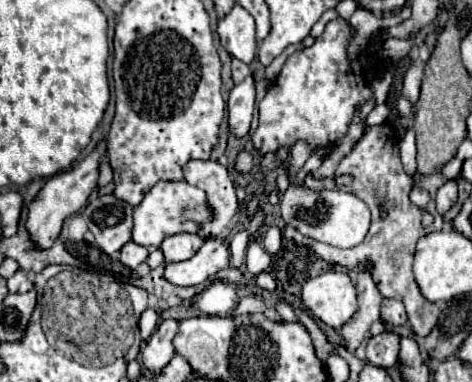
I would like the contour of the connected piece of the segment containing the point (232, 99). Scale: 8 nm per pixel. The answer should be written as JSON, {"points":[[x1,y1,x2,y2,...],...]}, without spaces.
{"points":[[247,76,241,84,237,84,227,100,229,110,229,128,235,136,245,136,249,132,251,116,255,106,255,84,253,76]]}

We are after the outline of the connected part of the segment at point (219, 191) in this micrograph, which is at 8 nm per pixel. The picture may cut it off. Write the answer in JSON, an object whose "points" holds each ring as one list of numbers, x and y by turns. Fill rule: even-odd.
{"points":[[191,160,183,166,183,176,185,180,191,184,191,186,197,186,205,192,205,200,207,200,207,206,211,208,211,214,213,218,209,222,203,222,199,226,199,232,197,236,201,236,203,240,207,238,219,238,224,241,230,241,232,236,237,232,230,232,231,224,235,222,235,225,242,225,242,230,245,229,245,224,240,221,241,218,238,214,239,201,235,196,235,186,229,178,229,172,227,168,223,168,219,162,213,162,213,160]]}

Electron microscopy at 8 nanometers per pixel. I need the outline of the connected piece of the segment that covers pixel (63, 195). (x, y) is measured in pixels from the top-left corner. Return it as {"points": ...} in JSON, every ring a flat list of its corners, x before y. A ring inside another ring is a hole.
{"points":[[101,142,85,160,81,160,75,168,55,174,53,178,49,178,43,188,39,190,39,194,35,196,35,200,29,204,29,212,27,212,27,220,25,220,25,230,29,234,29,240,33,244,35,250,49,250,55,240,61,234,61,226,65,222,65,218,73,216,75,212,79,212,85,204,89,194,97,188,97,176,99,176,99,156,105,152,105,144]]}

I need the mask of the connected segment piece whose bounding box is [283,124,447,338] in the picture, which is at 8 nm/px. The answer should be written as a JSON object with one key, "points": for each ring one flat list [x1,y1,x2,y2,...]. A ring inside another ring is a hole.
{"points":[[379,124,379,126,371,126,361,138,359,142,353,146,353,150,339,162,337,170,335,170,335,176,351,176,353,182,349,186,337,186,333,178,315,178,313,172,309,172,305,176,305,184,307,188,311,190,327,190,327,188,341,188,341,190,347,190,351,194,357,194,371,210,371,230,369,230,369,236,355,248,337,248,337,246,331,246,331,244,323,244,323,242,315,242,313,238,305,238,301,236,295,228,291,226,285,226,283,228,283,236,293,240,295,244,303,244,307,248,313,250,313,254,317,254,319,258,323,258,325,262,329,264,337,264,337,266,343,266,347,270,359,270,361,264,367,264,369,268,369,274,373,276,379,292,385,296,385,298,395,298,395,300,401,300,405,304,405,310,407,310,407,316,409,316,409,324,413,328,413,332,417,336,427,336,431,332,431,328,435,326,435,322,438,322,439,308,429,302,421,292,419,292,419,286,413,278,413,272,411,272,411,266,413,266,413,254,415,254,415,244,421,236,429,234,429,232,437,232,443,228,443,220,441,216,435,212,435,206,433,206,433,198,435,198,435,192,447,182,441,174,431,174,431,176,425,176,425,174,413,174,409,176,405,170,403,170,403,164,401,164,401,158,399,158,399,138,395,134,395,130,389,126,389,124],[413,186,419,186,423,190,429,192,431,196,431,202,427,204,425,210,431,212,433,216,433,224,431,226,423,226,421,224,421,216,423,216,423,208,415,206,411,200,409,200,409,192],[381,210,387,212,387,218,381,220]]}

